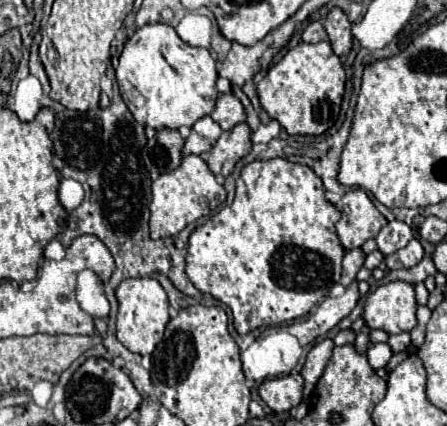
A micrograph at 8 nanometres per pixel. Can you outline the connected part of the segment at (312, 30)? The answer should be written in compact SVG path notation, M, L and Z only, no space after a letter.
M311 21L305 31L303 31L303 41L307 43L315 43L315 41L325 41L327 39L327 33L325 33L325 27L321 25L321 21Z

